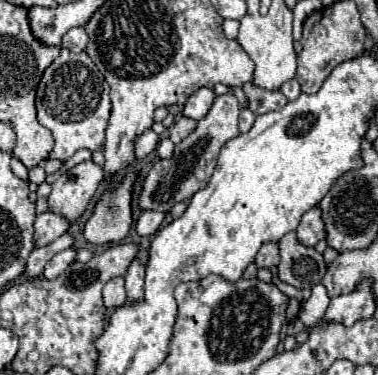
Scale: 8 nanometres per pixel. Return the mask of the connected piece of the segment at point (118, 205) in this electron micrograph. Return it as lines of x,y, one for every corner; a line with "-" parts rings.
135,173
123,177
121,185
105,191
85,225
85,239
93,245
119,243
131,229
131,185

